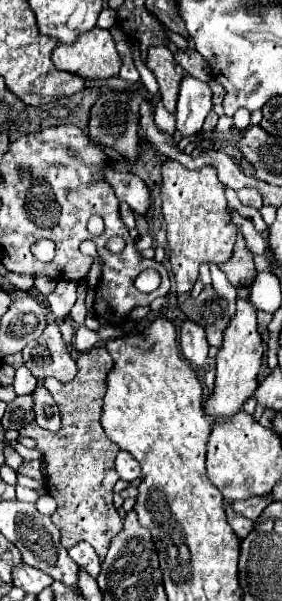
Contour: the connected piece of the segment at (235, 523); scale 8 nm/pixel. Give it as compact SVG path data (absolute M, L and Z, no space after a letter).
M230 505L226 507L226 515L228 515L228 523L230 523L232 531L234 531L234 533L236 533L236 537L242 541L242 539L252 531L254 523L250 523L246 517L240 517L238 513L234 513Z

